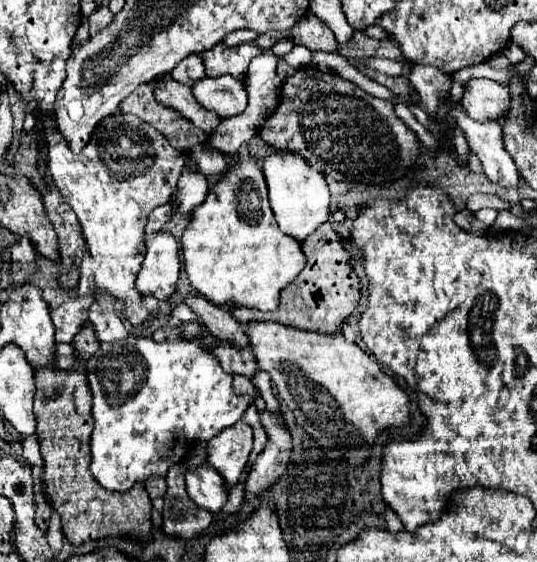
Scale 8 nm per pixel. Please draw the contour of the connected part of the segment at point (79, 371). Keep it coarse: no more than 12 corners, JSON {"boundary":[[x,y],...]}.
{"boundary":[[85,361],[35,371],[45,491],[73,545],[149,537],[143,485],[109,493],[89,473],[93,429]]}

